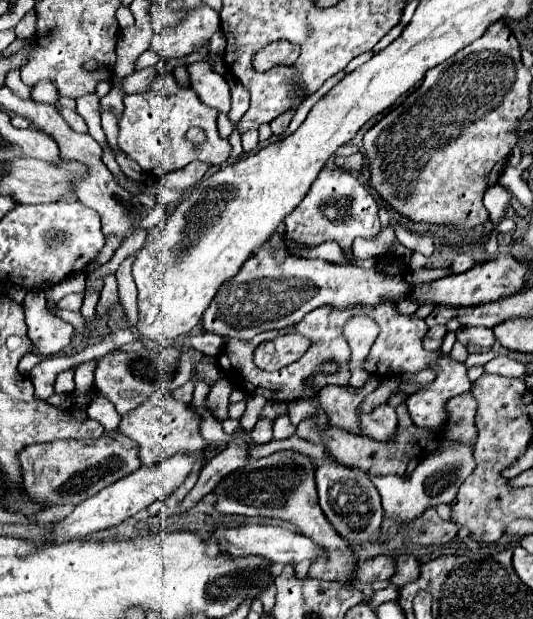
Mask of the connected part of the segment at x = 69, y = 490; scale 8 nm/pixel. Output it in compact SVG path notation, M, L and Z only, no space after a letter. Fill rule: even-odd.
M98 395L96 403L92 403L86 412L88 417L104 426L104 433L100 439L38 443L32 447L24 447L24 451L20 453L20 463L24 471L24 489L34 499L42 499L46 505L66 505L66 503L76 505L96 495L110 483L142 467L142 461L136 453L136 443L126 435L118 433L120 415L116 415L112 403L108 403L102 395Z

